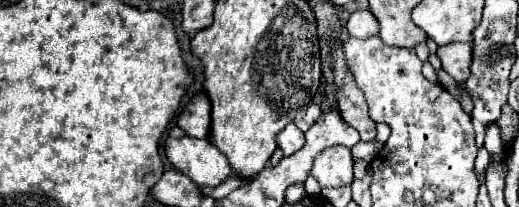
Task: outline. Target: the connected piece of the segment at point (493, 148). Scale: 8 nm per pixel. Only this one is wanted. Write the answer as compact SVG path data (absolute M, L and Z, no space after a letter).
M488 123L484 145L492 157L498 157L498 153L502 153L502 135L500 135L500 127L496 123Z

